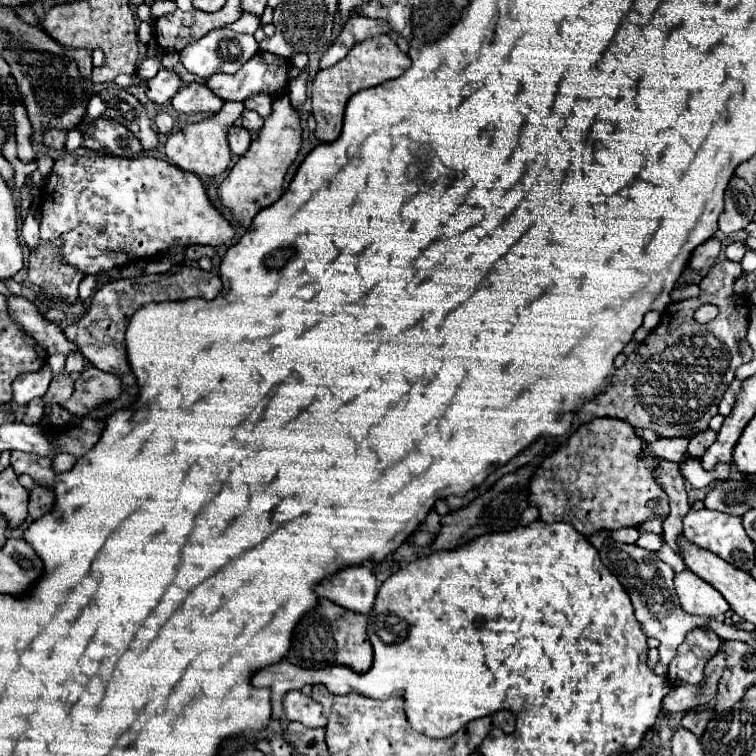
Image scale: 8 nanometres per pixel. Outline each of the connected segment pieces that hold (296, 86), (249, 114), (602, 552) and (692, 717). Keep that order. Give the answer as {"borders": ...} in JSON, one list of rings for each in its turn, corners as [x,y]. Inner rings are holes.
{"borders":[[[[301,71],[297,79],[293,79],[289,83],[289,99],[291,99],[291,105],[293,107],[301,107],[303,101],[307,99],[307,73]]],[[[249,109],[243,111],[241,121],[243,121],[243,127],[249,129],[249,131],[259,131],[261,125],[263,125],[263,117],[259,113],[255,113],[255,111],[249,111]]],[[[607,541],[599,549],[599,557],[603,565],[621,581],[621,585],[627,589],[633,607],[635,607],[635,617],[641,623],[641,629],[647,637],[655,637],[661,641],[659,645],[659,663],[655,665],[653,673],[659,677],[667,677],[667,667],[677,651],[677,647],[685,641],[685,635],[695,629],[695,627],[707,627],[709,619],[707,617],[693,617],[685,613],[677,601],[677,593],[673,587],[673,569],[663,563],[657,553],[649,553],[637,545],[625,545],[617,541]]],[[[705,709],[705,711],[699,711],[699,713],[689,711],[689,713],[681,719],[681,727],[691,729],[695,737],[701,737],[703,731],[705,731],[705,727],[707,727],[707,723],[709,723],[709,719],[711,719],[713,715],[715,715],[713,709]]]]}

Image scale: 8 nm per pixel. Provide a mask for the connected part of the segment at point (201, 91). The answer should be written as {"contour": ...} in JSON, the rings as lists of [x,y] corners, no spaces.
{"contour":[[[199,83],[181,85],[171,103],[179,113],[217,113],[223,107],[223,99],[213,95],[207,85]]]}

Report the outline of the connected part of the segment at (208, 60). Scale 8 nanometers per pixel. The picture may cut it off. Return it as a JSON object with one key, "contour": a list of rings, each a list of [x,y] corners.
{"contour":[[[227,27],[217,29],[207,33],[205,37],[201,37],[199,41],[187,45],[179,55],[181,55],[181,63],[189,73],[195,73],[199,77],[209,79],[215,73],[237,73],[241,69],[243,63],[247,63],[255,53],[259,51],[259,45],[255,41],[253,35],[243,35],[243,33],[235,33]]]}

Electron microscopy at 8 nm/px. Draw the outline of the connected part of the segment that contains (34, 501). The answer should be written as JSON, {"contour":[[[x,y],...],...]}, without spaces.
{"contour":[[[35,485],[35,489],[29,495],[29,517],[37,521],[39,517],[43,517],[45,513],[53,509],[53,503],[55,503],[55,493],[45,487]]]}

